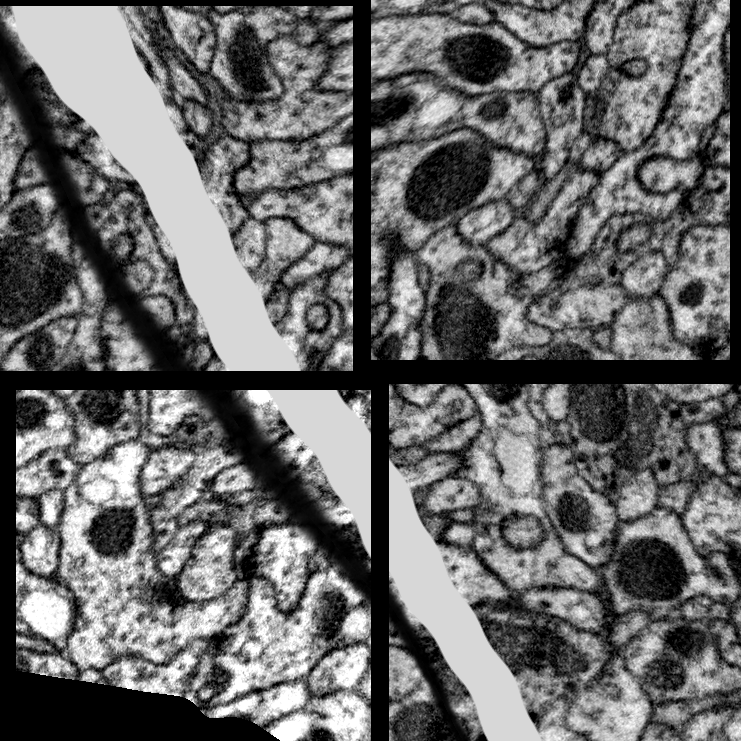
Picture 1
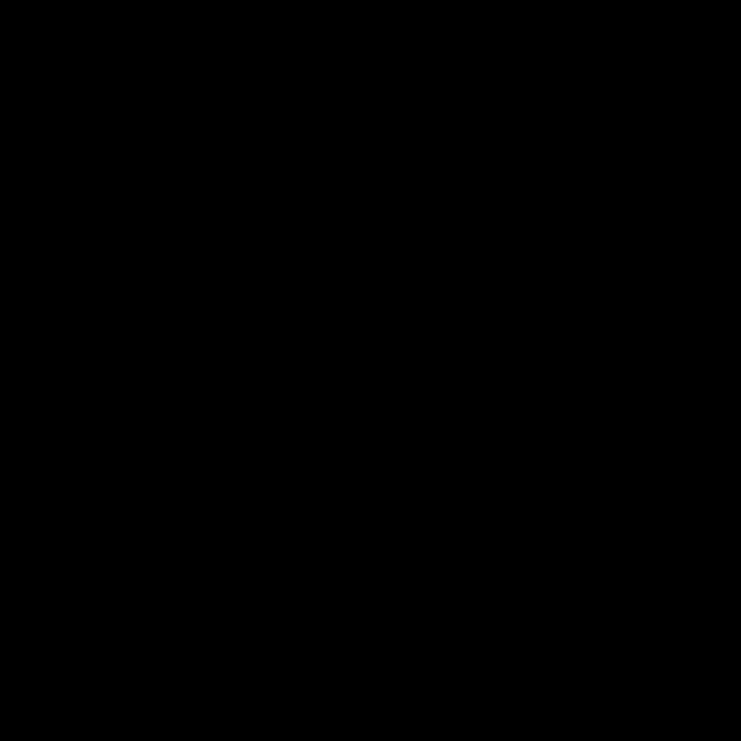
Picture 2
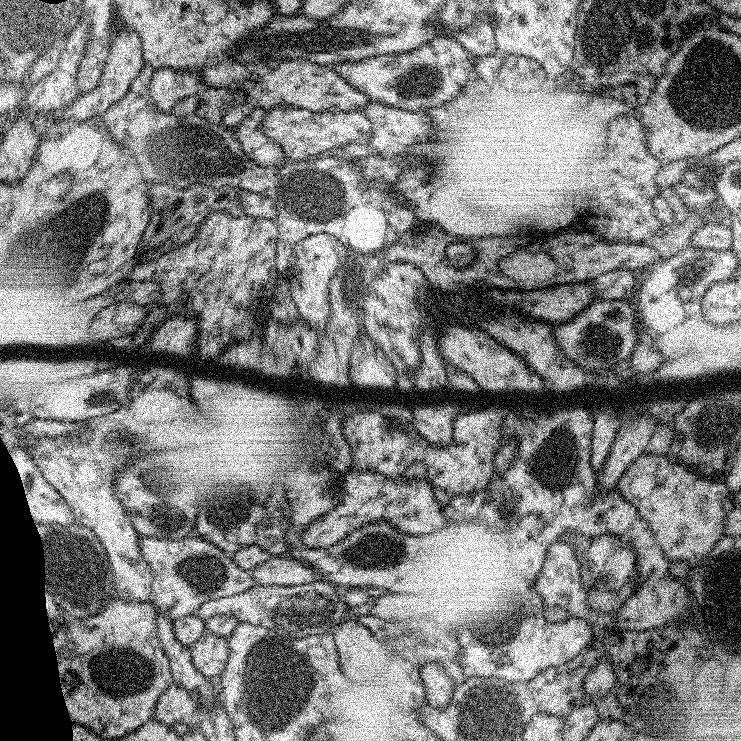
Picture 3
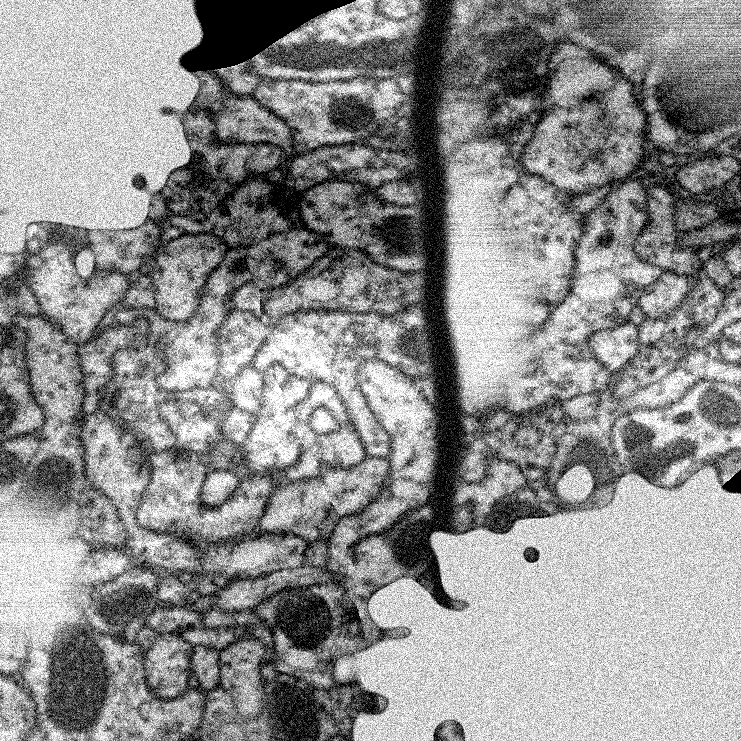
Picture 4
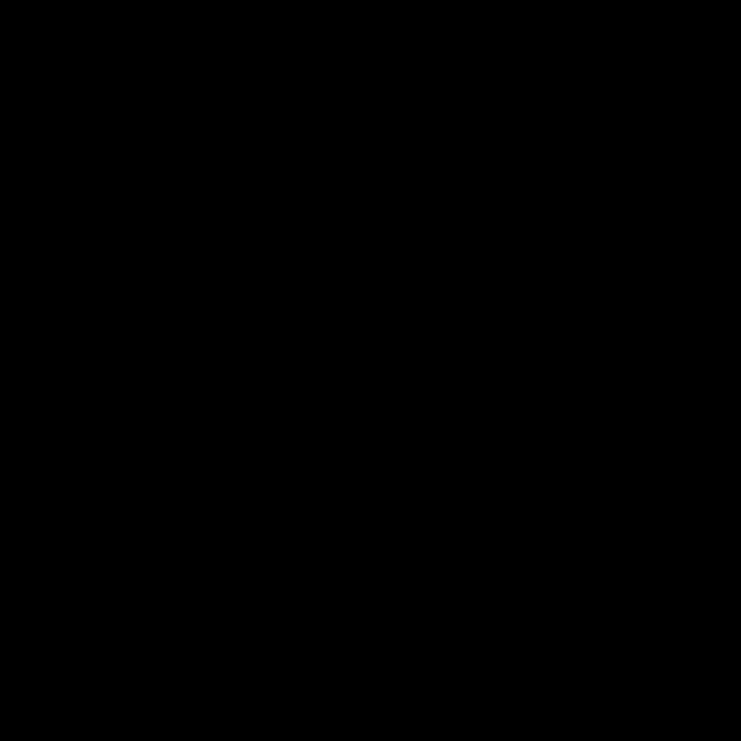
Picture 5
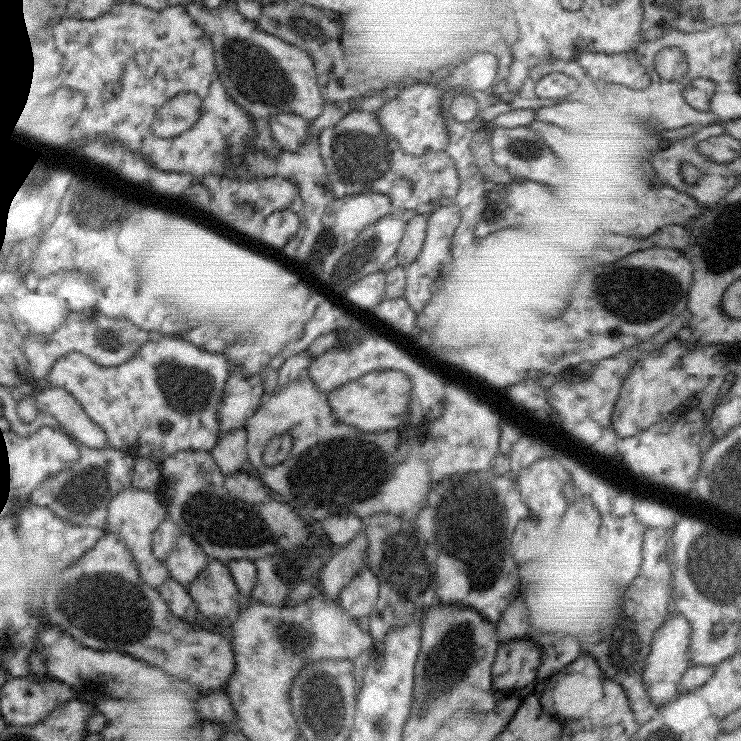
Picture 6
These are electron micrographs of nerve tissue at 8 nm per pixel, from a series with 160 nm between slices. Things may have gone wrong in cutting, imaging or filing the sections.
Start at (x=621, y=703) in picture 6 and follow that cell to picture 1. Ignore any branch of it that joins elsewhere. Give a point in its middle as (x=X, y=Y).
(x=431, y=730)

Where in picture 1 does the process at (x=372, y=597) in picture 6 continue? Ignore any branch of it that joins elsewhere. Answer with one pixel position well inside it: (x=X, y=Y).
(x=205, y=576)

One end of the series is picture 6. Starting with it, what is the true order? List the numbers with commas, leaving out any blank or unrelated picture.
6, 3, 4, 1

